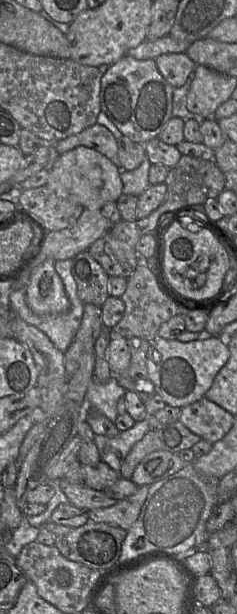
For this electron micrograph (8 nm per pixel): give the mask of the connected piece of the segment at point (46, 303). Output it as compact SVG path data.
M53 259L34 264L29 271L25 290L29 308L39 315L59 315L71 306L63 282L55 270Z

